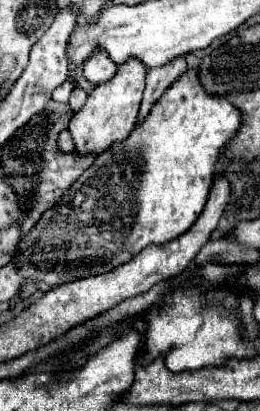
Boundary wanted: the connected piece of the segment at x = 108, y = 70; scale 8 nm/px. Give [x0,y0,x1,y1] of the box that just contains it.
[83,54,117,86]

